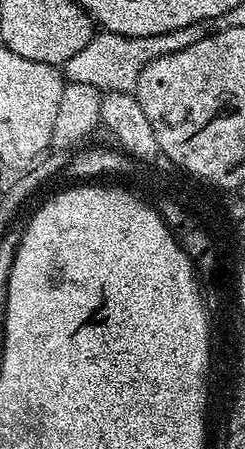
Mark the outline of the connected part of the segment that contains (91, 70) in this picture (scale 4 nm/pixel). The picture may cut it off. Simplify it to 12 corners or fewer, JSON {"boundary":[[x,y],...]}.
{"boundary":[[99,31],[64,66],[69,83],[133,93],[140,70],[208,35]]}

